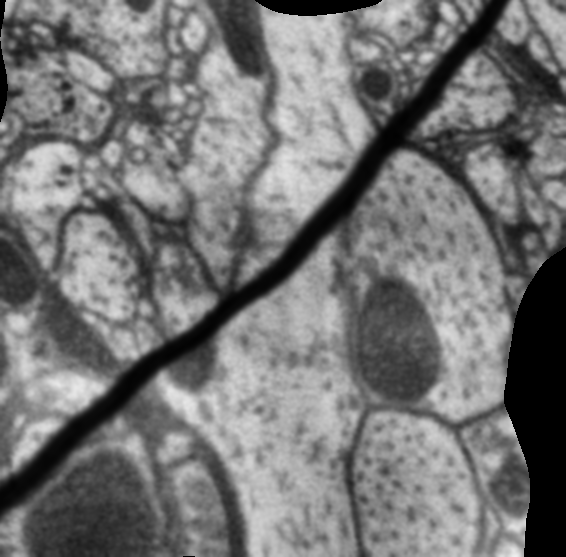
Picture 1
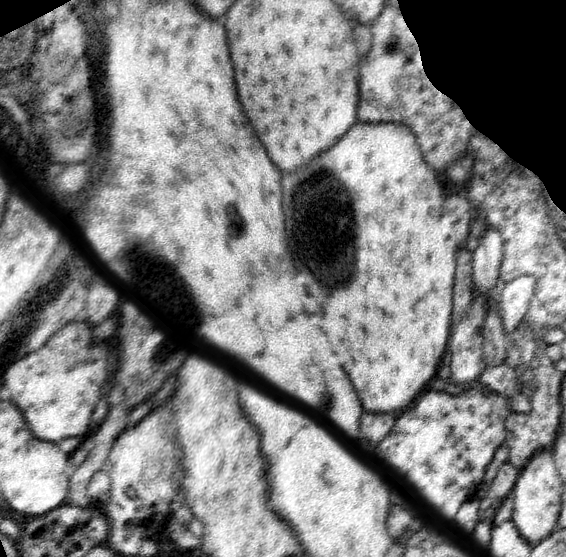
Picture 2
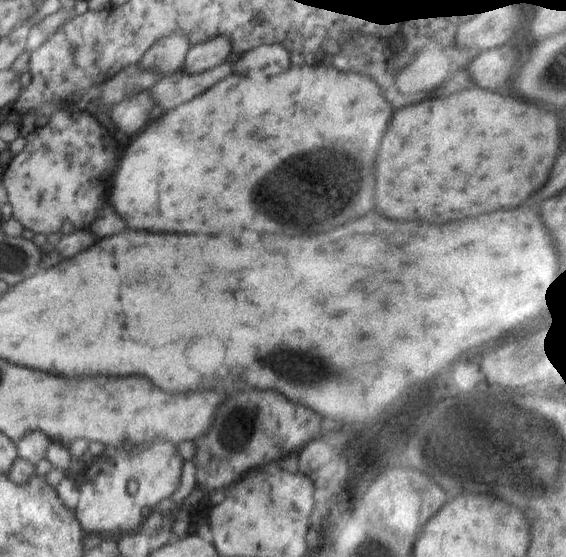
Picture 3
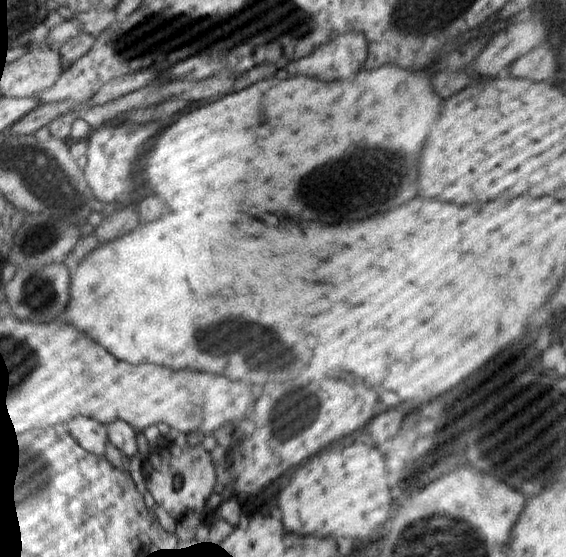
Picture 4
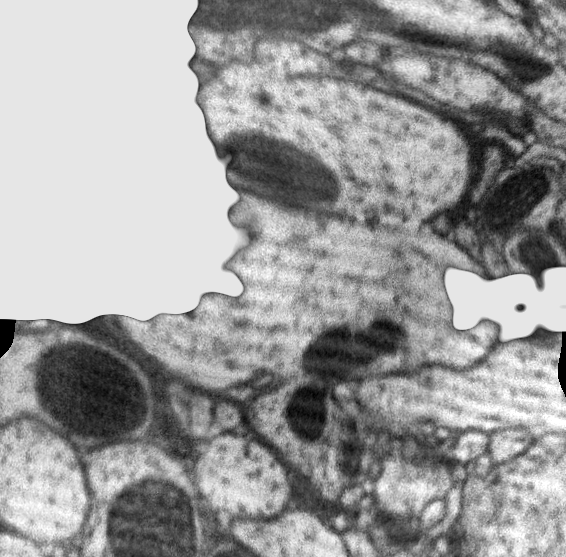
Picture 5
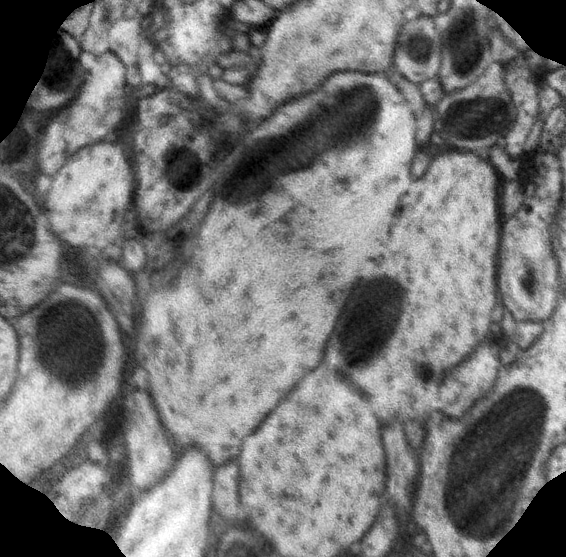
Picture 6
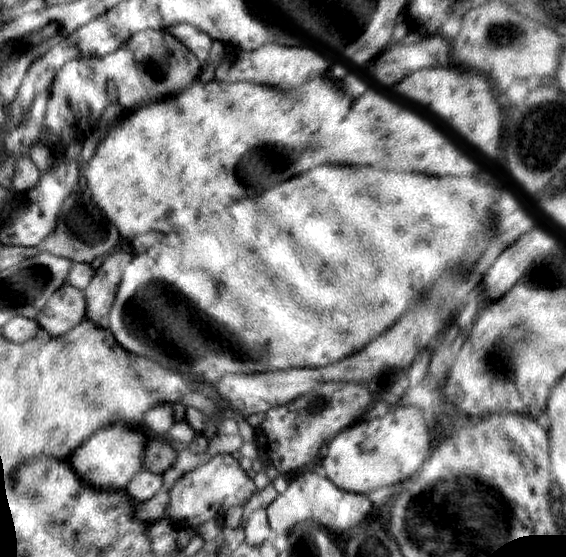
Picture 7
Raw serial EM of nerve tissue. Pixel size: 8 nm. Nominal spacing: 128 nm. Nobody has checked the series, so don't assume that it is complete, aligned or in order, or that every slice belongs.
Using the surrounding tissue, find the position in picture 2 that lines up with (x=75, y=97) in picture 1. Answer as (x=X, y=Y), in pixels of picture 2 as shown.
(x=79, y=550)

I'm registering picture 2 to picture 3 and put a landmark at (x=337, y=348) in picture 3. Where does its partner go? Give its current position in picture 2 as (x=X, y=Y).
(x=179, y=261)

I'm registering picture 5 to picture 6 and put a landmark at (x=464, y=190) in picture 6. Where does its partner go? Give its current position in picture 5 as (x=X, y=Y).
(x=451, y=171)

